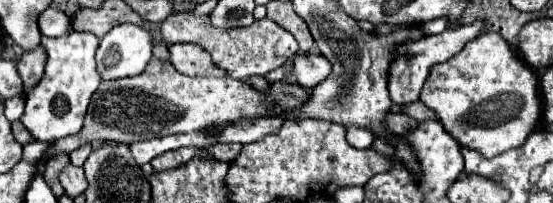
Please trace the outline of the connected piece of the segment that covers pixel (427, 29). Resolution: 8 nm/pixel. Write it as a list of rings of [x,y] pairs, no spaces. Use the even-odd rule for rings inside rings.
[[[438,18],[421,25],[419,28],[426,35],[434,35],[443,32],[449,26],[447,18]]]

